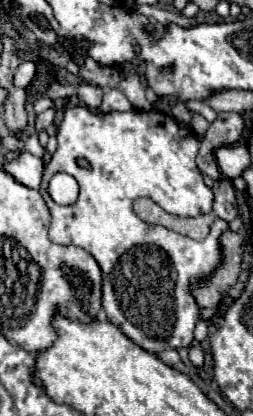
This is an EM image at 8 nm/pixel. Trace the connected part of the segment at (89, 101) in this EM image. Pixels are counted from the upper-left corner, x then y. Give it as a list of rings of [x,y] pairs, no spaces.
[[[80,84],[78,86],[78,98],[88,106],[88,108],[98,108],[102,102],[102,88],[94,84]]]

